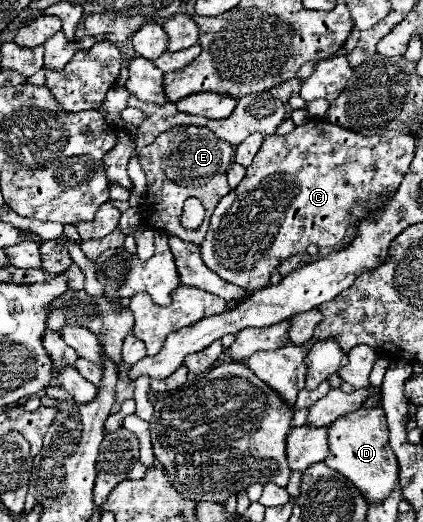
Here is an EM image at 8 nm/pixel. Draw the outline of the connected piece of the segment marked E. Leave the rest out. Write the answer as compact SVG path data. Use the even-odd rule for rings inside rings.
M195 125L171 127L165 133L161 133L151 145L141 149L141 165L147 175L147 195L139 207L143 215L143 223L153 229L163 229L171 235L177 235L183 241L201 245L213 209L217 207L219 199L229 193L225 171L231 165L233 153L235 147L219 139L207 127L195 127ZM187 197L197 197L205 207L203 225L193 231L181 225L183 203Z

